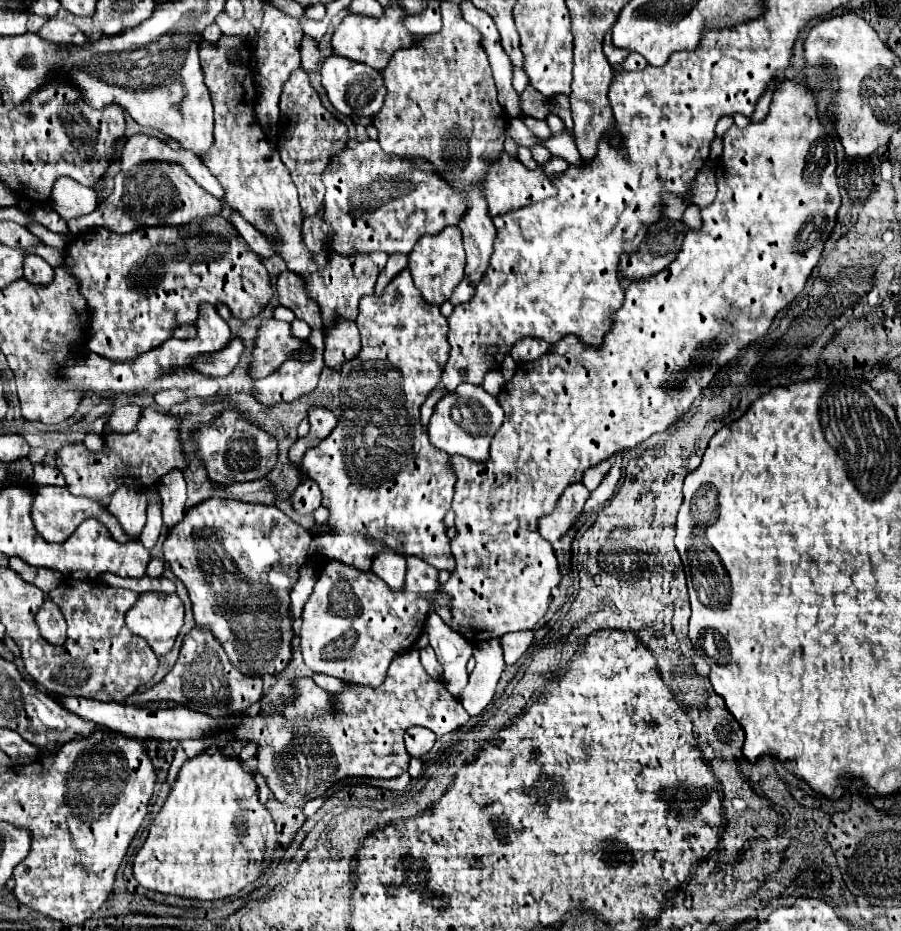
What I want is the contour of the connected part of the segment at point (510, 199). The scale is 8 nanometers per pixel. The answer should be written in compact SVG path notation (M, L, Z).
M501 153L499 161L495 161L491 165L491 173L487 173L487 181L483 181L483 195L487 197L487 207L489 207L491 217L495 217L495 215L543 201L547 197L553 197L555 187L551 185L551 179L545 175L545 171L541 167L531 171L531 169L523 167L515 157Z

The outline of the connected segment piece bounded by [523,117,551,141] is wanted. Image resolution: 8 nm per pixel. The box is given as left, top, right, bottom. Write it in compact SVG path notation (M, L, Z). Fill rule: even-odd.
M525 117L525 119L523 119L523 123L525 123L525 125L527 125L527 129L529 129L537 139L541 139L541 141L545 141L545 139L551 135L551 131L549 131L549 127L547 127L547 123L545 123L545 121L537 121L537 119Z

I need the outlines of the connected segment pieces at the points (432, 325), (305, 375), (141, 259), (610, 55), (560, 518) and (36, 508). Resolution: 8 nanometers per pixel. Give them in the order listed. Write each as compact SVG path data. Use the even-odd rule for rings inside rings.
M403 269L381 295L361 297L357 327L363 343L357 359L373 365L371 369L355 369L351 361L343 365L341 375L345 383L341 383L339 393L343 413L339 415L339 423L327 439L305 451L299 463L299 471L317 481L323 493L321 505L329 511L327 531L319 535L323 538L331 533L337 537L311 541L309 559L317 565L339 561L371 571L371 561L379 549L389 547L403 557L419 557L439 571L453 571L455 559L443 521L451 509L455 489L451 455L431 445L411 445L425 443L423 437L427 439L419 409L439 385L447 353L451 351L447 343L447 319L437 305L427 305L419 297L419 289L411 281L411 271ZM379 429L391 431L379 433ZM347 465L351 465L351 473ZM367 465L371 465L375 483L359 481L353 475L363 473Z
M315 323L311 327L311 337L307 337L307 345L311 345L311 349L315 349L315 357L311 361L299 361L299 357L291 357L291 361L283 363L275 373L271 373L269 377L265 379L257 379L253 389L251 389L251 395L265 407L273 407L277 403L287 403L287 401L295 401L307 393L311 393L315 387L317 387L317 381L319 381L319 373L323 369L323 327L321 323Z
M221 215L209 217L205 221L197 221L197 223L191 223L191 225L179 225L179 227L143 227L143 229L137 229L137 231L127 233L127 235L113 233L113 231L109 231L105 227L95 227L95 229L91 229L87 233L81 233L81 235L73 237L73 243L69 243L67 249L65 249L65 263L73 269L73 275L79 281L79 289L81 289L81 293L85 295L85 299L89 303L89 311L91 311L91 335L89 335L87 347L93 353L97 353L101 357L107 357L111 361L131 361L137 355L147 353L147 351L159 347L161 343L165 343L167 339L171 339L173 337L173 329L177 329L183 323L195 323L197 321L197 307L199 307L201 301L207 301L211 305L225 303L231 309L233 317L237 317L241 321L247 321L247 319L259 315L261 309L269 303L269 299L273 295L273 287L269 285L267 269L263 267L259 255L255 255L249 249L249 245L243 241L243 237L237 235L237 229L227 219L223 219Z
M611 31L605 35L605 41L603 41L603 53L611 65L613 71L621 71L621 65L623 61L627 59L627 49L615 49L615 45L611 45Z
M583 483L569 485L563 491L563 495L561 495L557 507L553 509L553 513L549 513L547 517L543 517L539 521L541 537L553 543L553 541L561 539L567 531L575 529L587 497L589 497L589 491Z
M39 485L39 489L35 491L35 503L33 503L31 515L33 515L33 523L35 523L37 531L49 543L65 543L67 537L71 537L71 533L85 519L91 519L91 517L103 519L103 523L107 525L107 529L111 531L115 541L119 541L119 543L131 541L131 537L127 537L127 533L123 533L123 529L119 529L119 521L115 521L115 517L111 517L111 513L107 513L107 505L103 505L101 501L95 501L95 499L75 497L65 487L43 487L43 485Z

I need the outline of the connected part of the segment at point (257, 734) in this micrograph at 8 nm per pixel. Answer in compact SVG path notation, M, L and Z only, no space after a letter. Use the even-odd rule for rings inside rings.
M417 647L409 649L407 653L399 653L399 657L391 661L387 677L377 689L347 683L347 689L343 689L343 693L331 695L331 701L333 707L329 711L323 711L317 719L311 721L299 719L291 723L283 713L259 711L255 715L251 713L243 715L233 727L225 729L233 735L233 739L257 745L257 771L267 779L267 785L273 791L275 799L287 803L289 807L303 807L307 801L321 797L329 787L347 777L375 777L375 779L399 777L403 771L407 771L411 759L409 753L405 751L403 735L413 725L429 727L433 733L443 737L447 733L457 731L469 721L467 711L463 709L457 697L451 697L445 681L437 681L427 675L423 665L419 663Z

